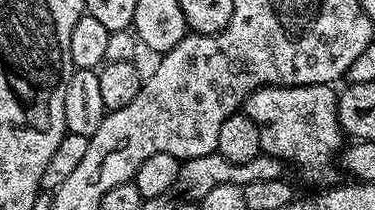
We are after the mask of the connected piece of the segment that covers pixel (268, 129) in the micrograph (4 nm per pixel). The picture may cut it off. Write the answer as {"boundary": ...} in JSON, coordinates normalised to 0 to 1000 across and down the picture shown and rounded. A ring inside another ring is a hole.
{"boundary":[[[888,405],[877,410],[699,410],[683,438],[672,438],[656,462],[651,490],[651,533],[664,552],[685,600],[699,605],[699,729],[723,733],[731,752],[752,757],[755,776],[773,781],[787,771],[795,786],[795,810],[827,867],[840,867],[840,890],[877,895],[904,862],[901,829],[907,833],[904,795],[896,786],[896,757],[904,748],[907,719],[917,695],[917,633],[909,590],[899,571],[899,486],[901,448]]]}

